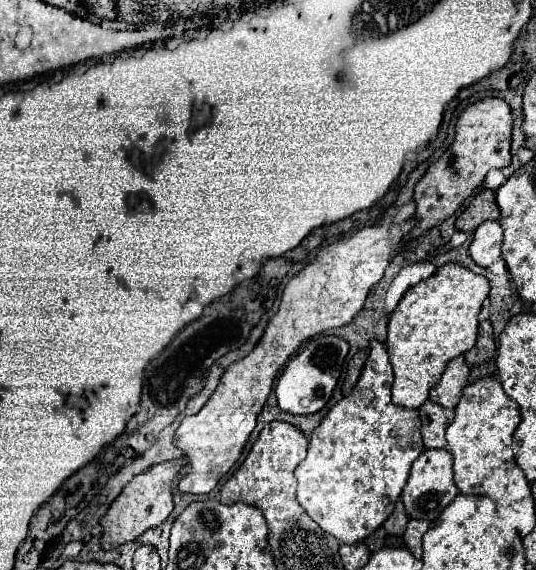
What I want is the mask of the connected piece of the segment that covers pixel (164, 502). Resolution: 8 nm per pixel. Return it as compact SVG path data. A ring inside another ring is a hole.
M171 460L171 462L161 462L147 472L135 476L123 492L113 500L109 506L107 514L101 518L103 526L103 536L101 536L101 548L103 550L113 550L119 548L125 542L135 540L139 534L143 534L149 528L155 528L167 520L167 516L173 512L173 500L171 500L171 486L173 480L179 476L181 468L185 466L185 460Z

